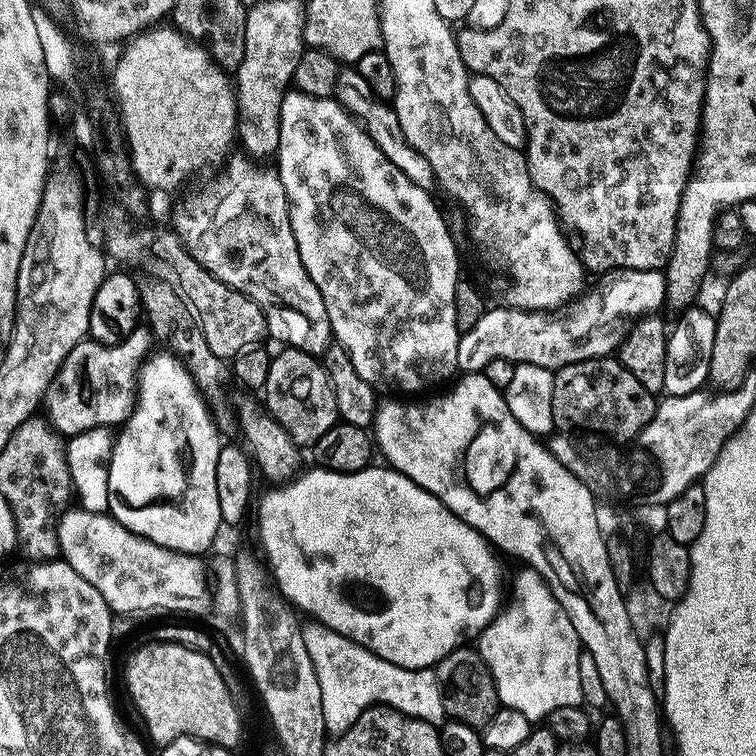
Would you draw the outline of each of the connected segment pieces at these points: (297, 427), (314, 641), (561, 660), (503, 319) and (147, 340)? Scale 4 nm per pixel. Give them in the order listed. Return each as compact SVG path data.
M285 347L272 356L270 374L266 374L262 396L263 407L286 429L288 437L298 446L315 446L318 438L322 438L322 434L326 434L326 430L333 428L340 420L327 367L317 357L297 348Z
M305 623L303 632L307 653L314 662L314 674L318 674L318 687L322 689L322 714L329 733L345 732L365 708L374 704L387 704L402 714L437 726L445 723L444 695L432 668L394 666L394 662L378 658L378 654L330 630L325 624Z
M524 566L519 570L521 572L512 580L512 597L509 600L507 597L506 603L480 633L478 651L494 678L494 686L501 705L510 710L518 710L520 714L526 714L530 721L544 722L550 713L562 706L578 708L584 704L582 685L578 679L582 645L566 610L560 605L558 598L554 598L547 582L533 568Z
M621 268L607 273L603 278L597 280L600 281L593 288L591 285L587 289L587 292L576 302L578 304L559 314L526 312L523 308L509 308L507 306L489 307L472 330L460 334L458 342L459 371L464 374L483 372L487 364L494 362L494 358L506 358L515 365L529 364L555 370L590 358L612 356L619 349L626 334L636 321L644 316L659 313L665 307L663 271Z
M137 326L125 340L117 344L99 344L96 340L85 338L78 346L74 346L74 350L66 354L66 362L62 362L60 373L48 387L46 414L56 431L65 438L71 438L82 434L83 431L94 430L95 427L111 429L127 422L136 406L138 377L153 351L152 344L154 345L152 329Z

